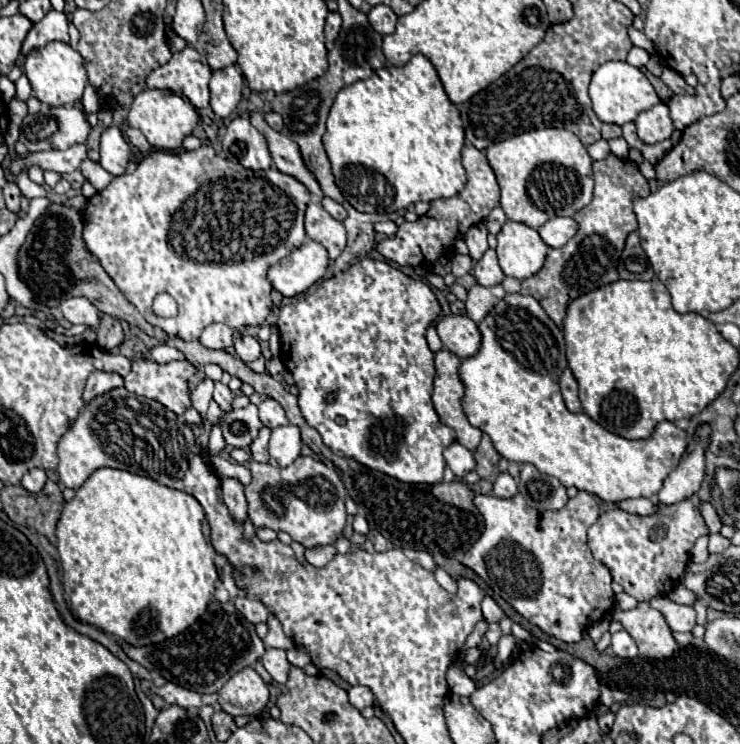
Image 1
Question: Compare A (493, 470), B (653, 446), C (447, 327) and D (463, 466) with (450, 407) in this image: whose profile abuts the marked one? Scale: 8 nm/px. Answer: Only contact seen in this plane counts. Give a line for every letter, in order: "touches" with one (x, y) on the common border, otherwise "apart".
A: touches (478, 443)
B: touches (461, 400)
C: touches (452, 352)
D: touches (463, 446)

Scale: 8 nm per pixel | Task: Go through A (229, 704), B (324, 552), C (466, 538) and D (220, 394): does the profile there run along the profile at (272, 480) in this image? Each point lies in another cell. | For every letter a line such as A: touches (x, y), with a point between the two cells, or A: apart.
A: apart
B: touches (319, 545)
C: touches (340, 480)
D: apart

